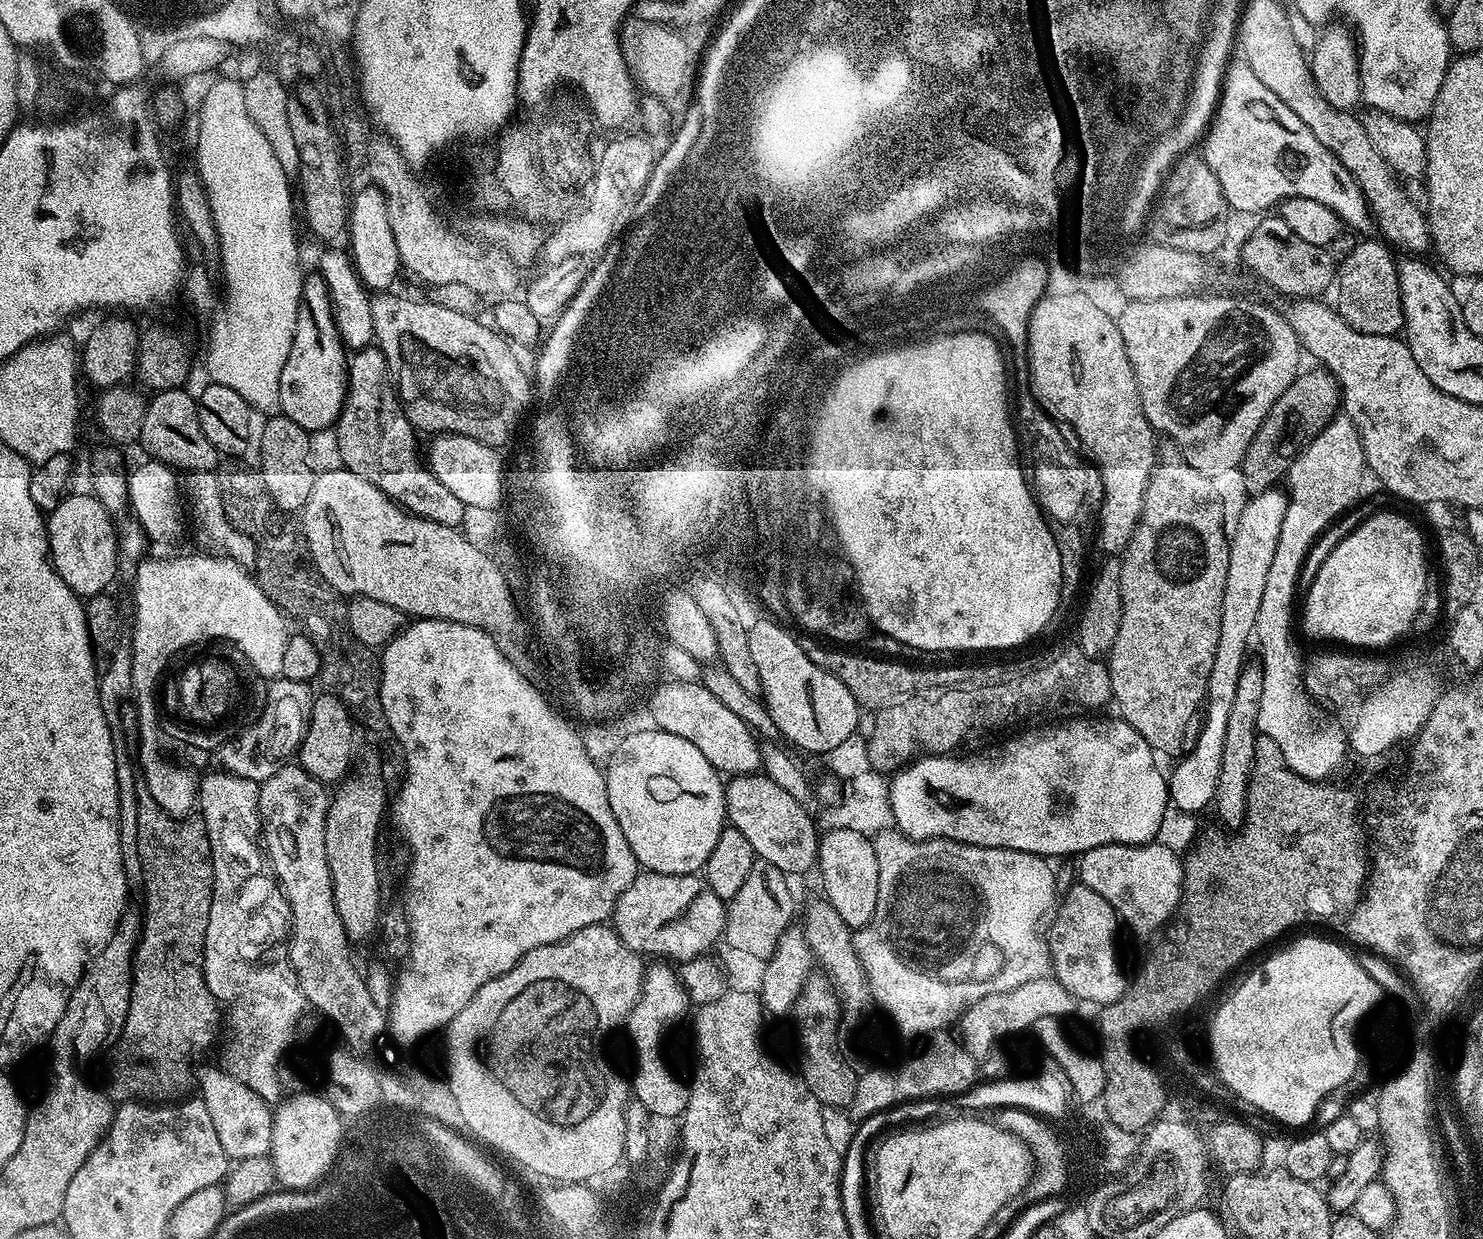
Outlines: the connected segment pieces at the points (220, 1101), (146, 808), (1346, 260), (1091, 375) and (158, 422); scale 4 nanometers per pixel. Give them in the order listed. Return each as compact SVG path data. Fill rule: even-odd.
M221 1067L208 1068L198 1074L198 1088L201 1088L201 1100L213 1119L214 1130L218 1133L228 1158L233 1161L265 1156L271 1151L272 1113L269 1105L260 1096L247 1090L240 1090L239 1085L232 1082L224 1085L225 1073Z
M137 787L136 792L136 852L140 855L140 868L144 871L144 908L142 907L142 931L140 942L136 945L136 954L132 962L132 993L130 1006L126 1014L126 1022L122 1026L118 1039L115 1041L116 1053L112 1056L112 1077L106 1083L106 1091L116 1102L176 1102L187 1097L194 1088L194 1070L192 1063L216 1040L216 1031L222 1028L222 1008L214 998L210 986L206 986L204 977L204 935L207 930L207 920L210 914L212 896L212 851L210 838L203 819L185 818L176 820L168 816L157 806L154 798L150 798L150 790Z
M1364 238L1356 243L1354 250L1348 256L1343 257L1338 268L1338 288L1340 284L1340 304L1338 311L1354 330L1362 334L1382 334L1383 336L1395 336L1403 329L1404 311L1402 310L1402 298L1398 286L1398 270L1396 269L1397 257L1392 256L1393 249L1385 243Z
M1085 293L1042 297L1030 314L1028 330L1028 368L1031 391L1041 408L1057 421L1069 424L1094 461L1104 484L1103 499L1099 501L1100 548L1104 554L1120 554L1128 547L1130 538L1140 521L1146 486L1158 459L1158 436L1142 410L1134 370L1122 342L1117 321L1094 306Z
M183 387L171 388L165 392L155 393L147 401L144 410L144 420L140 424L139 443L149 457L167 464L173 470L181 473L189 472L216 472L221 467L221 453L202 434L202 422L198 422L198 410L196 400ZM181 468L181 470L180 470Z

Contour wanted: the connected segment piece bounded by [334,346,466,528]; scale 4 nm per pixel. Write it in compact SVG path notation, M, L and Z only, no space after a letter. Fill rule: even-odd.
M377 346L357 348L351 353L348 362L348 392L344 396L344 409L340 411L340 419L334 425L336 432L336 448L340 451L339 463L354 474L366 478L378 490L382 490L396 501L406 512L413 516L421 516L430 522L438 522L442 526L456 528L464 520L466 509L464 504L438 482L427 463L422 462L422 456L416 453L416 438L418 432L413 428L404 410L401 408L393 377L389 375L386 358Z

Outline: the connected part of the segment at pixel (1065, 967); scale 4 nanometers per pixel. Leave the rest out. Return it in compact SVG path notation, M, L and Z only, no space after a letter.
M1074 883L1069 893L1058 904L1056 917L1052 920L1052 932L1048 936L1048 945L1052 951L1052 969L1055 979L1060 981L1061 986L1067 990L1077 1001L1089 1000L1095 1006L1113 1004L1115 1000L1124 997L1130 983L1129 977L1124 977L1124 968L1120 965L1120 944L1116 939L1122 933L1122 921L1116 915L1114 906L1102 898L1102 894L1094 894L1090 886Z

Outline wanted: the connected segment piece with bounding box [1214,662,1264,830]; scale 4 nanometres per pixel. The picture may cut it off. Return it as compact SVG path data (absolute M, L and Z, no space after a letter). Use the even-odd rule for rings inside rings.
M1249 663L1242 678L1238 678L1238 691L1234 694L1234 707L1226 722L1226 742L1222 745L1222 774L1218 774L1218 790L1214 801L1216 816L1228 830L1239 829L1244 823L1248 805L1248 783L1252 780L1254 750L1258 739L1258 710L1262 707L1262 678L1264 669L1259 663Z

